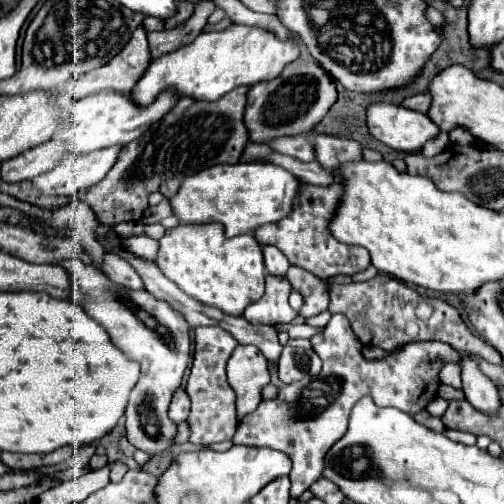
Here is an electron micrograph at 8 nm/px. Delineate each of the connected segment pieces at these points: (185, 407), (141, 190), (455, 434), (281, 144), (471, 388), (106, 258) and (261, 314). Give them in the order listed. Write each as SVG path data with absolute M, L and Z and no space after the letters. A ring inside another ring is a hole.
M183 388L177 390L177 394L173 396L171 400L171 406L169 406L169 418L175 422L175 424L181 424L183 420L187 420L189 416L189 396L185 394Z
M247 86L231 90L217 102L193 102L193 98L181 98L177 106L157 124L153 124L139 140L123 146L119 160L107 172L107 176L93 184L81 200L85 200L97 214L103 226L141 220L151 192L159 190L159 184L169 178L185 178L215 164L237 164L249 142L245 130L243 112L247 102Z
M447 429L443 431L444 435L446 435L449 439L460 442L466 445L474 445L476 444L476 436L473 434L467 434L466 432L461 432L458 430Z
M289 136L289 138L271 138L267 144L273 152L281 152L287 154L291 158L297 158L301 162L311 162L315 160L315 150L311 146L311 142L307 140L307 136Z
M463 354L457 364L461 366L461 380L463 380L461 390L465 398L471 402L471 406L475 406L477 410L485 414L495 414L501 406L501 398L491 378L487 378L479 370L479 364L467 354Z
M103 254L103 260L101 260L101 270L117 284L121 286L127 286L131 290L137 290L137 288L143 288L143 282L141 278L137 276L137 272L133 272L133 266L129 266L129 262L125 262L123 258L115 256L115 254Z
M253 302L245 308L243 316L251 324L269 324L269 326L281 326L289 324L297 318L297 312L293 312L291 306L279 304L279 302Z

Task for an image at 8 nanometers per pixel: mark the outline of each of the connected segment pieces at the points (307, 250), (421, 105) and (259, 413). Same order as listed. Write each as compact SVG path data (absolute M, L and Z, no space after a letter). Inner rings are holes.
M301 186L301 194L297 194L297 202L293 202L293 210L289 212L289 216L281 222L259 226L253 236L263 246L277 246L289 258L291 264L319 276L321 280L331 280L339 274L351 276L355 272L361 272L371 264L369 252L365 248L355 248L337 242L327 228L329 218L333 218L335 208L339 204L341 192L341 186L329 186L329 190L321 190L321 186Z
M415 94L415 96L411 96L411 98L405 98L405 100L403 100L403 106L427 114L427 110L429 110L429 106L431 106L431 98L429 98L427 94Z
M343 314L331 316L325 330L315 334L309 342L323 362L321 372L313 378L281 386L277 398L261 400L255 412L239 420L237 432L231 440L233 444L267 446L289 454L293 462L289 472L291 498L299 498L313 482L321 478L325 468L325 454L345 434L349 412L359 398L371 396L379 406L393 406L407 412L409 416L415 416L431 402L433 396L427 386L439 386L439 368L445 362L457 362L457 352L441 342L413 342L403 346L399 352L391 352L377 360L367 360L361 352L361 342ZM301 394L321 394L329 402L319 414L299 416L297 400Z

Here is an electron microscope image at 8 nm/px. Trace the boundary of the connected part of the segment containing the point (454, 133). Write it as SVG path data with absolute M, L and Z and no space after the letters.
M461 128L451 130L449 138L451 138L453 144L475 144L475 138L467 130L461 130Z

